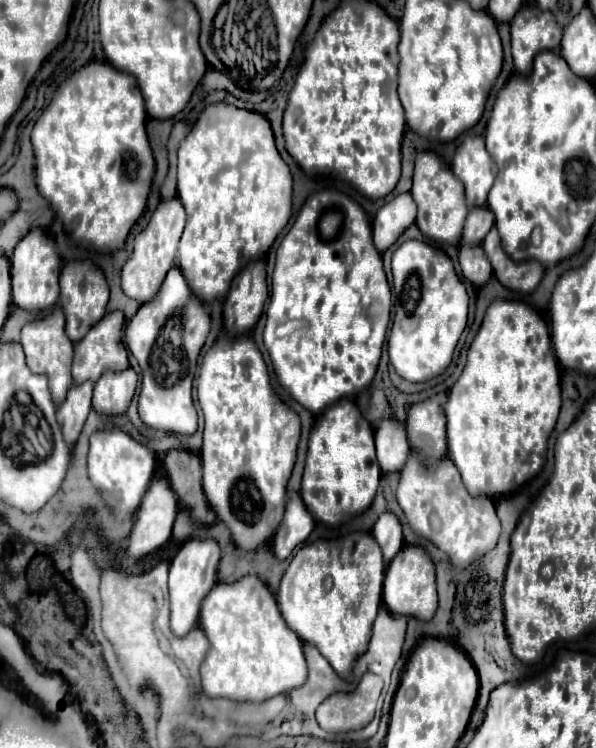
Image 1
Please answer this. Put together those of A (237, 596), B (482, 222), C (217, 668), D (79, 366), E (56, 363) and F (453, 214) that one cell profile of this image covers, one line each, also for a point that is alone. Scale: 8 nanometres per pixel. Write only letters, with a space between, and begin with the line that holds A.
A C
B
D
E
F

